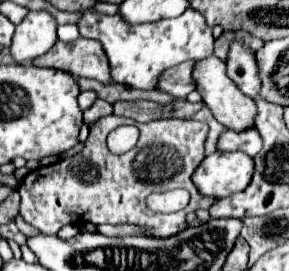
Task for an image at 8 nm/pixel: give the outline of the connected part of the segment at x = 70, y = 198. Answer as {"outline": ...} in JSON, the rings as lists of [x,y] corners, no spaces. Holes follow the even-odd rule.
{"outline":[[[105,116],[89,126],[89,138],[81,152],[67,156],[55,164],[39,166],[29,172],[21,184],[21,216],[27,224],[35,226],[39,232],[57,234],[65,224],[81,226],[85,222],[93,224],[133,224],[151,228],[153,238],[171,238],[183,232],[189,224],[185,216],[197,208],[209,208],[215,198],[199,194],[191,176],[205,158],[205,140],[209,126],[197,120],[153,120],[139,124],[131,118]],[[131,124],[139,128],[139,140],[135,148],[125,154],[111,154],[105,138],[117,126]],[[175,188],[185,188],[191,194],[187,208],[171,214],[153,212],[147,206],[147,196],[153,192],[167,192]]]}

